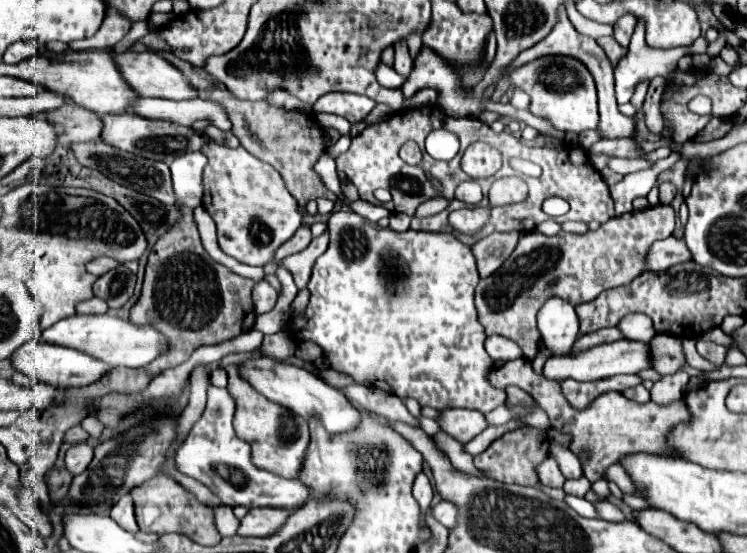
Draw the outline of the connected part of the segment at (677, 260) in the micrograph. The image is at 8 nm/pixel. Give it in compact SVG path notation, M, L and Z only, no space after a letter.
M674 236L658 240L650 246L650 252L646 256L646 272L664 272L670 266L682 264L690 260L690 252L686 244Z

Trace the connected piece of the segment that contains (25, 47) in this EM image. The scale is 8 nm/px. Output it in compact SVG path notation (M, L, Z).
M14 42L12 46L8 46L8 50L4 54L4 62L6 64L24 62L24 60L32 58L34 54L36 54L36 48L30 42Z

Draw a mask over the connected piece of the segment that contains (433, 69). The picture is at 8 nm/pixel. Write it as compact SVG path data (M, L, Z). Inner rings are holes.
M422 48L420 50L420 54L418 54L414 66L412 66L410 78L402 86L402 92L404 92L406 98L412 98L418 90L424 90L424 88L434 88L438 92L438 104L440 104L442 112L452 116L452 118L464 118L464 116L478 116L478 114L482 114L480 100L470 98L468 96L470 90L462 90L462 82L458 78L456 68L451 64L446 64L446 61L442 60L438 54L434 54L430 48Z

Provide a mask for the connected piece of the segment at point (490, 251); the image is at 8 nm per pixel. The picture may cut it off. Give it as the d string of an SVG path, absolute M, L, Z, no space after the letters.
M494 232L472 246L472 254L478 264L480 278L494 274L504 260L514 252L518 244L518 232Z

